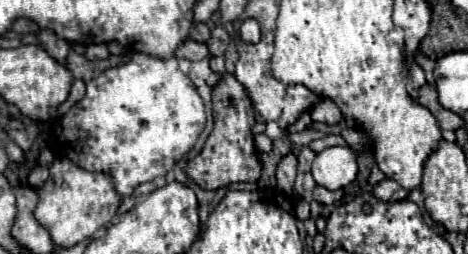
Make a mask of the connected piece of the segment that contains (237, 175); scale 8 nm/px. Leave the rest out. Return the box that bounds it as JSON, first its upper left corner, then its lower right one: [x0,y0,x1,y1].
[184,73,260,191]

